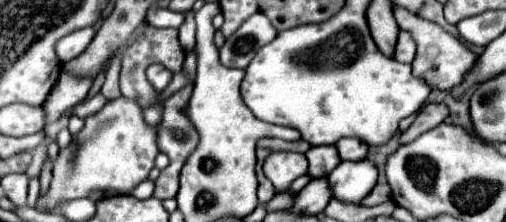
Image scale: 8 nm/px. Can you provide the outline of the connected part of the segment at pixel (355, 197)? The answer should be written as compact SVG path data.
M341 161L329 175L333 197L359 205L359 201L377 183L377 167L373 161Z

